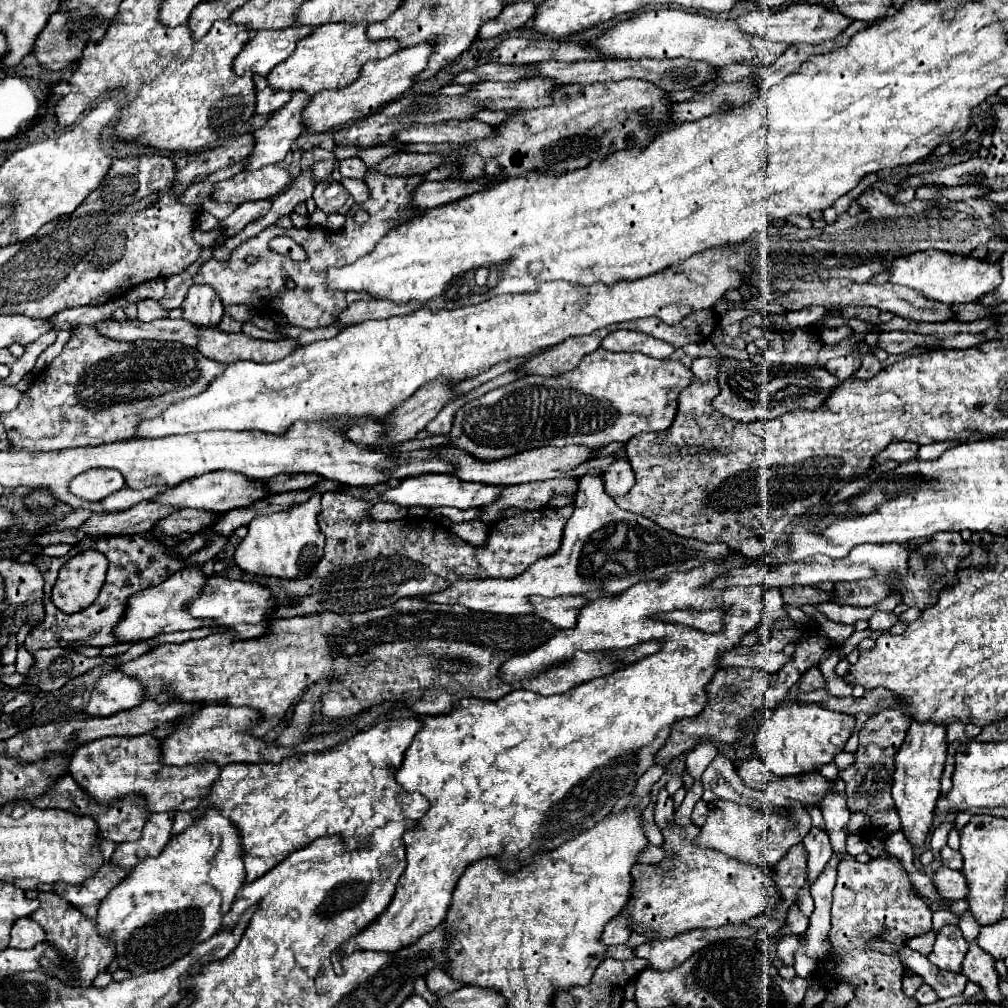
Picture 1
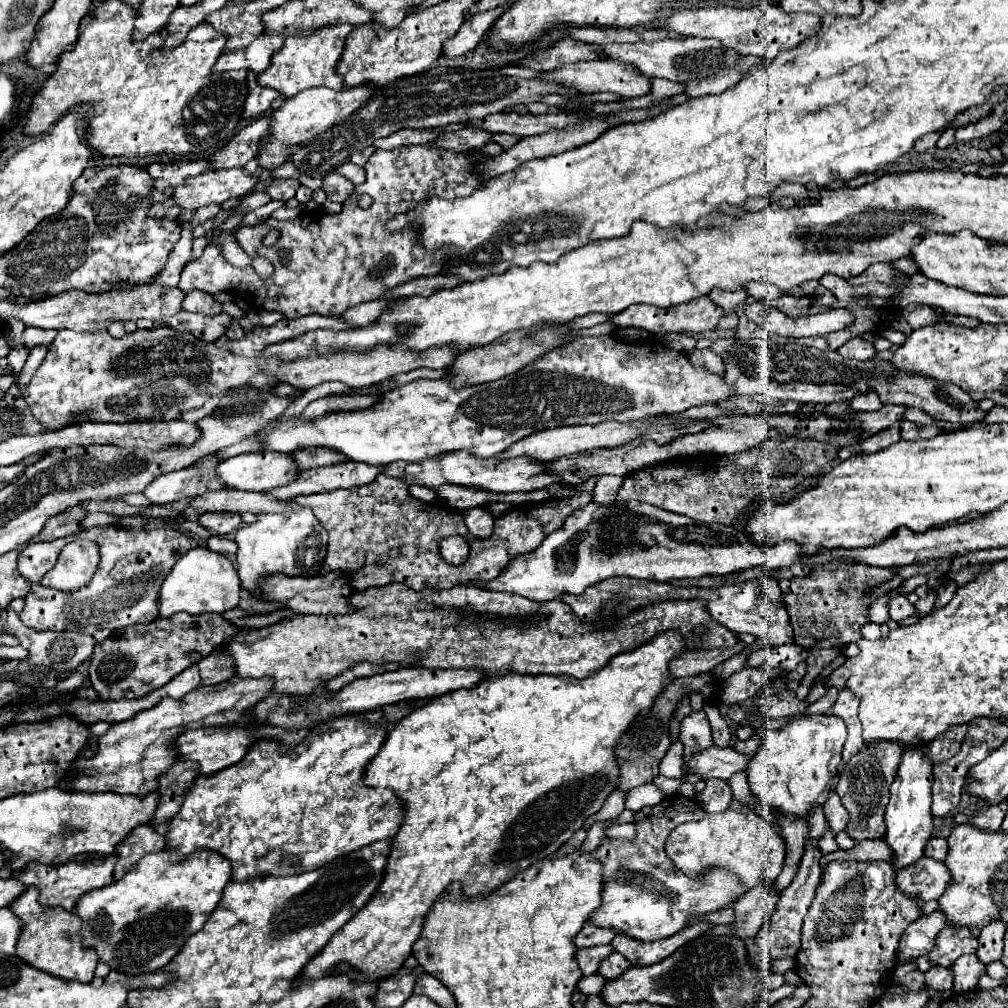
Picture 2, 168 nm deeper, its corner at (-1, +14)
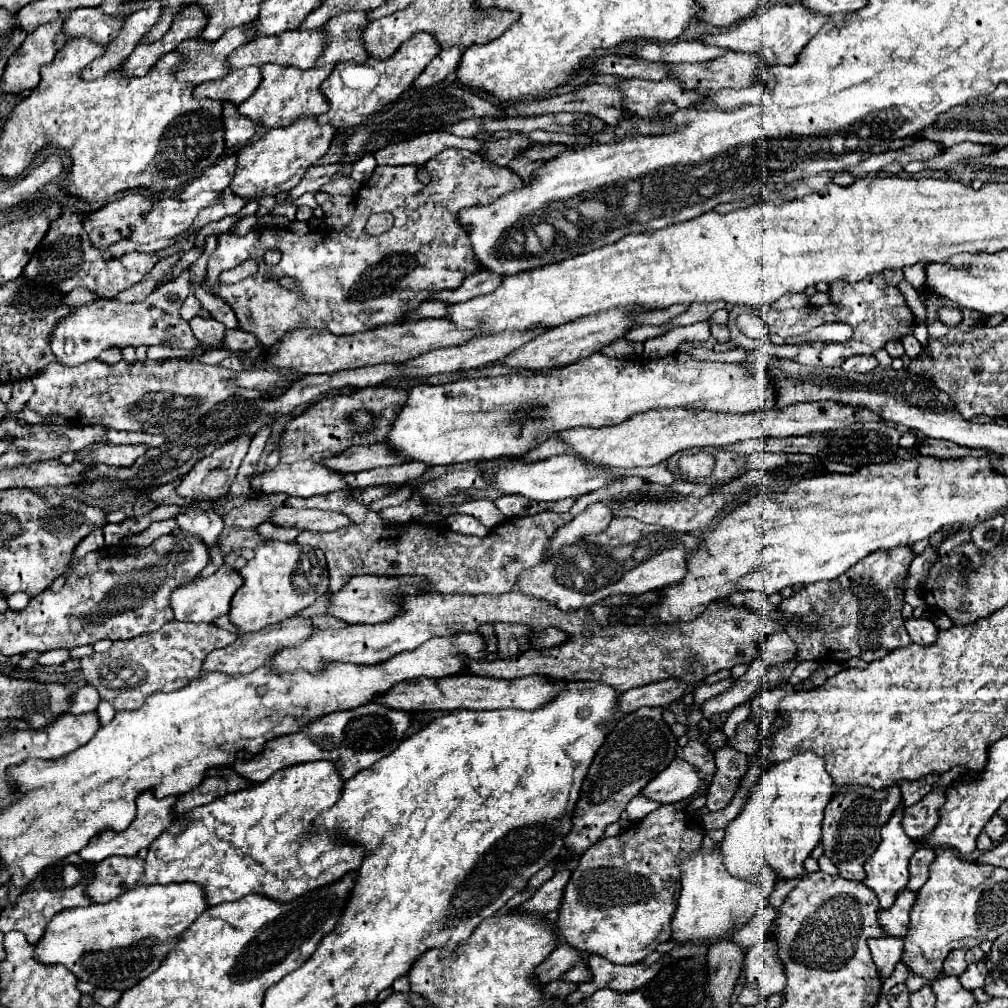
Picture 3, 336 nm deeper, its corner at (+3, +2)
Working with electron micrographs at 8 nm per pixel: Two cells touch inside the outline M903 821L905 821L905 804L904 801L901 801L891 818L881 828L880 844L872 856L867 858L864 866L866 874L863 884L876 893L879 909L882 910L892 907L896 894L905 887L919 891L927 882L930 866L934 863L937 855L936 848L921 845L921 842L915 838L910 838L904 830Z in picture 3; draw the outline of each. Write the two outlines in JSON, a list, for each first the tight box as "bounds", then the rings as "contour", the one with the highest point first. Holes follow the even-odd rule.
[{"bounds":[863,801,921,910],"contour":[[[901,801],[891,818],[881,828],[880,844],[878,844],[875,852],[872,853],[872,856],[867,858],[864,866],[866,874],[863,884],[876,893],[879,909],[882,910],[892,907],[896,894],[907,887],[908,881],[910,881],[910,859],[912,859],[912,855],[921,845],[921,842],[908,836],[904,830],[903,821],[905,821],[905,804],[904,801]]]},{"bounds":[907,845,936,891],"contour":[[[920,845],[912,855],[909,865],[910,881],[908,881],[907,889],[919,891],[924,883],[927,882],[930,874],[930,866],[936,859],[936,848],[926,845]]]}]

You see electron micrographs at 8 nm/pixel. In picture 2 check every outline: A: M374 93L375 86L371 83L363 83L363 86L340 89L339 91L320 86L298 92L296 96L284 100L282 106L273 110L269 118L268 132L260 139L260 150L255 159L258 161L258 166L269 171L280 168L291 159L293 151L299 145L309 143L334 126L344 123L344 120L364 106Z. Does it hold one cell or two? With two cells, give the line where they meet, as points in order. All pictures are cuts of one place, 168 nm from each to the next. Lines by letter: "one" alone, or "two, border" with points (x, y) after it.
A: one

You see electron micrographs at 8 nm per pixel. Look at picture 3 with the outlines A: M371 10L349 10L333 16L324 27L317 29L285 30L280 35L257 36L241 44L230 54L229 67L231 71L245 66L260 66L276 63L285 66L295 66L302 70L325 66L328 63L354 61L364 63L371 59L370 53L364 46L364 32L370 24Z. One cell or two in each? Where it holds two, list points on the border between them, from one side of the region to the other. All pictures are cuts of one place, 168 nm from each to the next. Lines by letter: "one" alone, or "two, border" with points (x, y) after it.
A: two, border (322, 29), (329, 33), (330, 42), (315, 62), (315, 66)

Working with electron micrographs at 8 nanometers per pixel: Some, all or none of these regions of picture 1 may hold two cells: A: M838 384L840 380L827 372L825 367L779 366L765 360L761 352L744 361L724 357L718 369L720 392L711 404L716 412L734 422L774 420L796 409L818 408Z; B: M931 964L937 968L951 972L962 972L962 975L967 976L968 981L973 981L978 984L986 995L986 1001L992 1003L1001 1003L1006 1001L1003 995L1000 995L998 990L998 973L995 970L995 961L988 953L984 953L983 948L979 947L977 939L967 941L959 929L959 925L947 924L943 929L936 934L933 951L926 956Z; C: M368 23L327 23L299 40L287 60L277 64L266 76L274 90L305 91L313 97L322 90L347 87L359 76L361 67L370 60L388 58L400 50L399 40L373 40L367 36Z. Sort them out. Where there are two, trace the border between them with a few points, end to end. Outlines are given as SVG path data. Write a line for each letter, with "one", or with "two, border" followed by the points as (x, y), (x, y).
A: one
B: two, border (967, 941), (967, 950), (961, 963), (961, 971)
C: one

